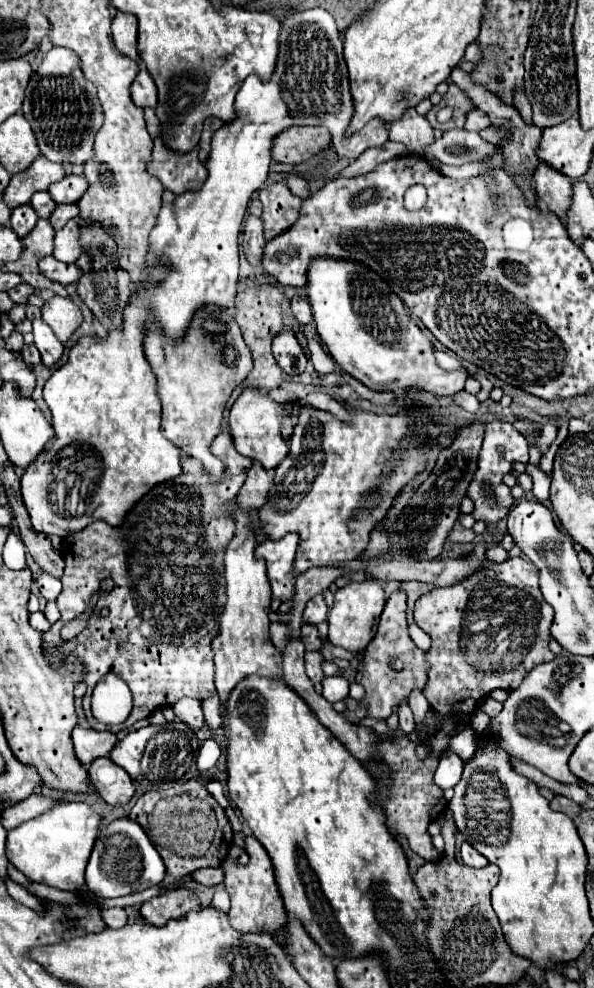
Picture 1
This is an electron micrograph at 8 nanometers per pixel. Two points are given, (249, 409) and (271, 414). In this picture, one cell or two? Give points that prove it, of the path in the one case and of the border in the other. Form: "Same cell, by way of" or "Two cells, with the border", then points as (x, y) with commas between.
Same cell, by way of (262, 407)

